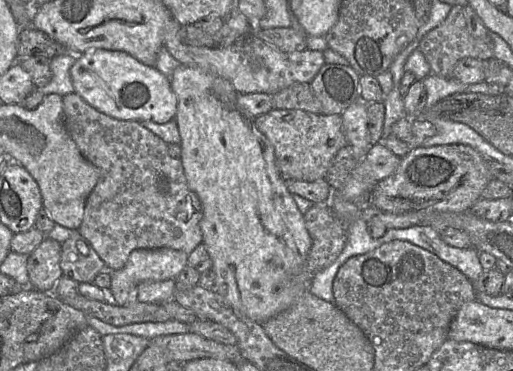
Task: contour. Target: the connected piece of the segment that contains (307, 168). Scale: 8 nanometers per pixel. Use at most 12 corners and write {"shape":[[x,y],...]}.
{"shape":[[272,109],[255,125],[284,180],[325,179],[341,115]]}

